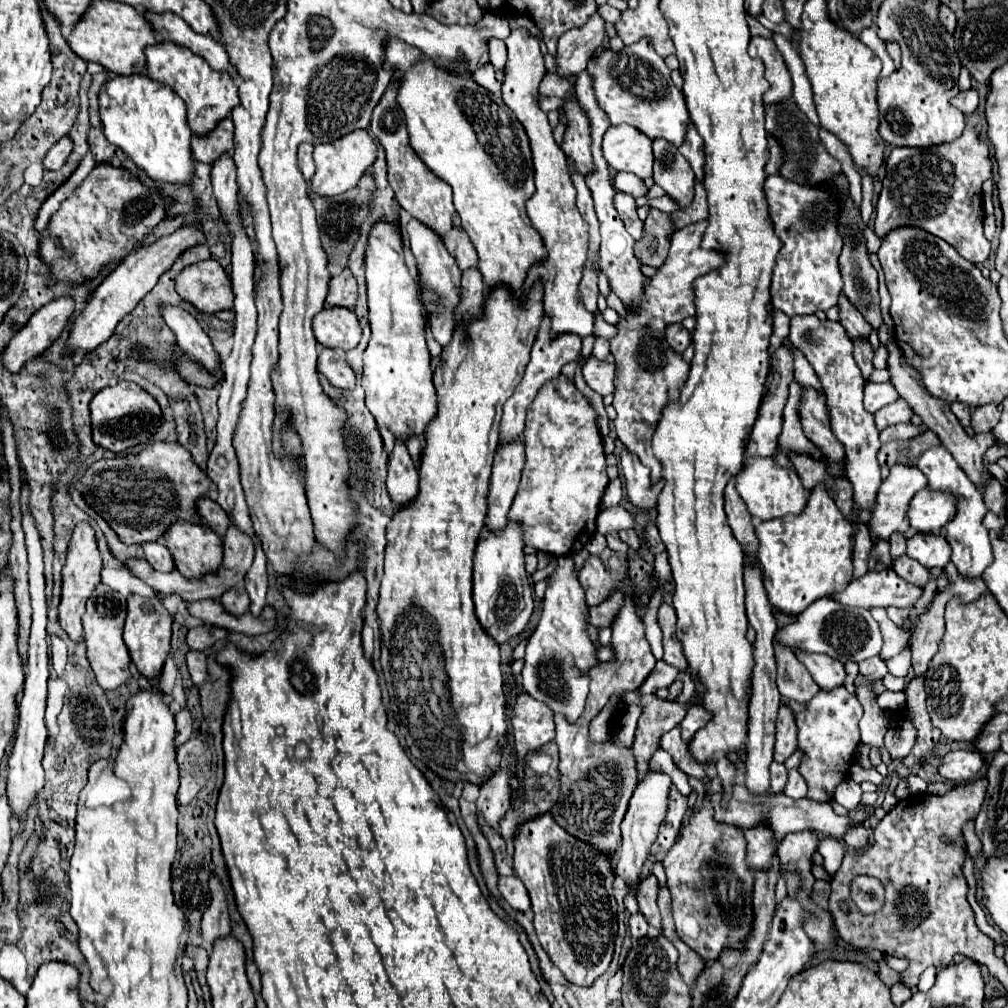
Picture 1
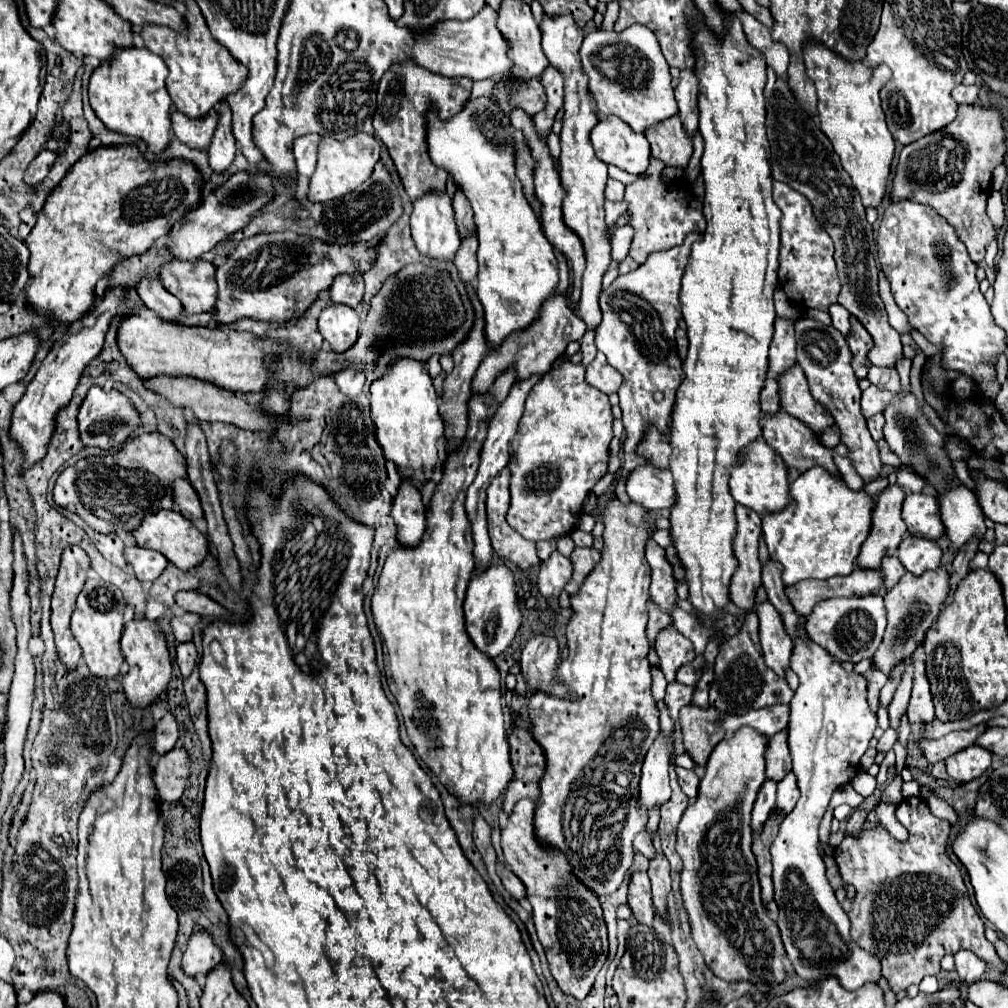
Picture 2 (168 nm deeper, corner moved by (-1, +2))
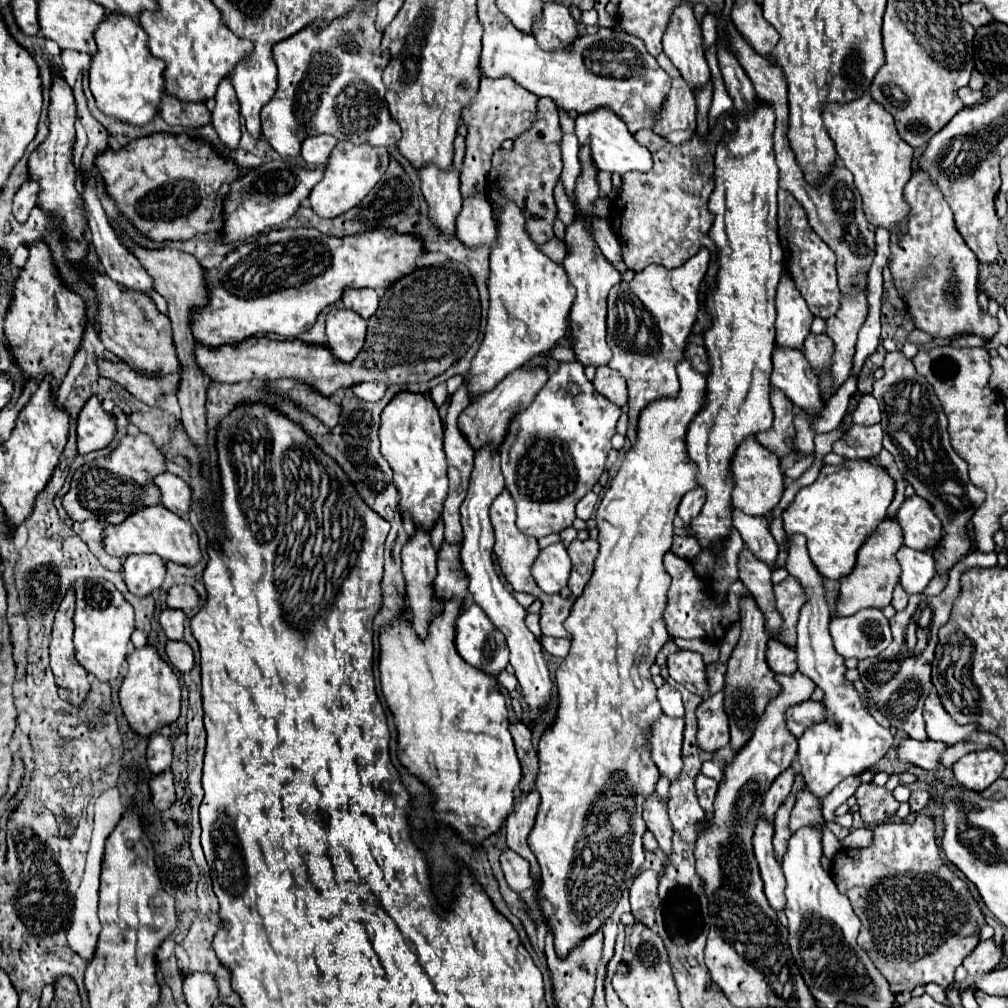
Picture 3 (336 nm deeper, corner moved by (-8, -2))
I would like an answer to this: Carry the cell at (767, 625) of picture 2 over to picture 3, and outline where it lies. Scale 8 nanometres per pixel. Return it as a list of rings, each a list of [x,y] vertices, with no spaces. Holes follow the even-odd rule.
[[[743,548],[739,554],[739,580],[745,588],[755,596],[757,604],[765,614],[765,628],[777,632],[781,628],[781,616],[773,608],[773,584],[771,584],[771,568],[753,556],[749,548]]]

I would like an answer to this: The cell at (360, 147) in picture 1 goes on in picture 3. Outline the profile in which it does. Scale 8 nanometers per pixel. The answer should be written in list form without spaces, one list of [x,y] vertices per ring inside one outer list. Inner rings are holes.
[[[339,142],[333,154],[329,156],[329,164],[327,164],[323,180],[311,190],[311,196],[309,196],[311,208],[321,218],[337,218],[345,214],[369,194],[369,190],[385,174],[387,164],[389,164],[389,154],[385,148],[375,148],[371,144]]]

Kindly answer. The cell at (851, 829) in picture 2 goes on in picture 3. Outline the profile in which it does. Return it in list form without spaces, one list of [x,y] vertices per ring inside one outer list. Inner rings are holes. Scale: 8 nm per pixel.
[[[873,782],[861,784],[855,792],[855,798],[857,798],[863,822],[871,828],[893,818],[899,808],[899,802],[893,798],[893,794],[885,788],[875,786]]]

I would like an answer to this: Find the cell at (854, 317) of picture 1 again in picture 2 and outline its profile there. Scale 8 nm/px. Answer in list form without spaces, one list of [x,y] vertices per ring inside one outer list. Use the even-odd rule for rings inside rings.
[[[850,316],[850,326],[852,326],[852,332],[846,336],[846,342],[854,354],[852,358],[852,366],[854,366],[854,372],[858,378],[864,378],[868,374],[868,366],[866,366],[866,354],[870,352],[872,348],[872,338],[868,334],[868,330],[854,318]]]

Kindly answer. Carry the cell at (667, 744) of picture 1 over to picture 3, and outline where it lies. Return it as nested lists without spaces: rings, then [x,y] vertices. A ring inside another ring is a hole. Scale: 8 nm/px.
[[[723,692],[707,696],[697,708],[697,742],[705,752],[717,752],[729,744],[729,722],[723,710]]]

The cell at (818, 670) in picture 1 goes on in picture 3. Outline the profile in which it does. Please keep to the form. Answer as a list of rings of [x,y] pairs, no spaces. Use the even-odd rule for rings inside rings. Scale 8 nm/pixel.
[[[733,510],[733,528],[739,530],[743,542],[749,546],[749,550],[753,550],[753,554],[769,564],[771,570],[775,570],[773,562],[777,558],[779,546],[769,532],[767,516],[749,516],[741,510]]]

